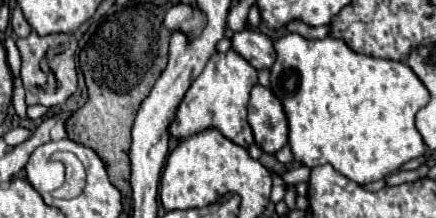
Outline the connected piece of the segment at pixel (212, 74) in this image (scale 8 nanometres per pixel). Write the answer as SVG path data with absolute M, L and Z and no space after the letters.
M233 49L227 53L215 53L203 73L191 83L189 91L185 93L177 117L169 127L169 135L173 139L187 139L199 131L207 131L207 127L215 127L219 133L223 133L227 139L241 147L253 145L253 131L247 123L247 103L249 103L249 93L257 85L257 71L243 59L239 57Z

